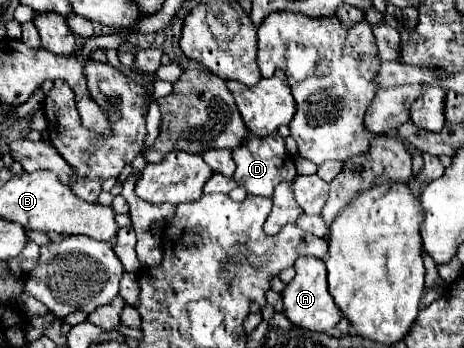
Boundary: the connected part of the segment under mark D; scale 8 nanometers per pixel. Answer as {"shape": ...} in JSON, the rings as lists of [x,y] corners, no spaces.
{"shape":[[[249,134],[247,142],[239,148],[233,150],[233,160],[237,164],[235,168],[235,182],[239,186],[243,186],[247,190],[247,194],[253,196],[273,196],[273,190],[279,182],[285,180],[293,180],[295,178],[295,164],[291,160],[291,156],[285,152],[285,140],[279,136],[267,136],[267,138],[259,138]]]}

